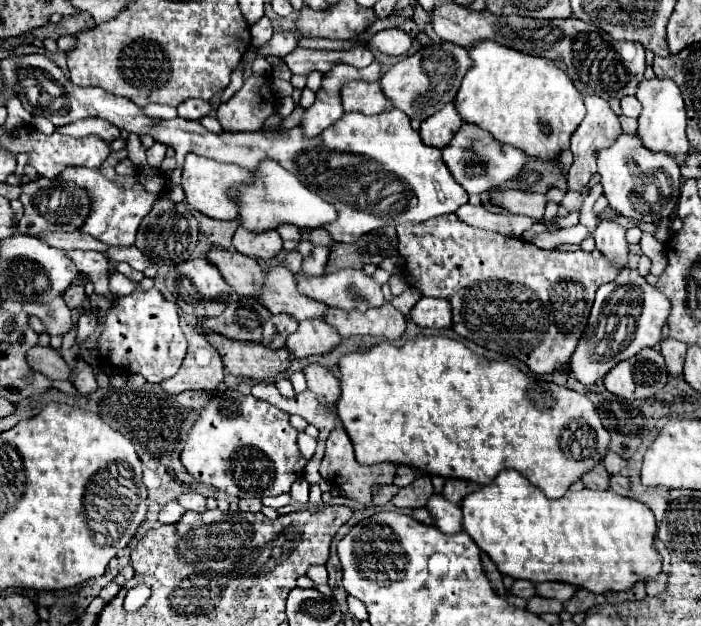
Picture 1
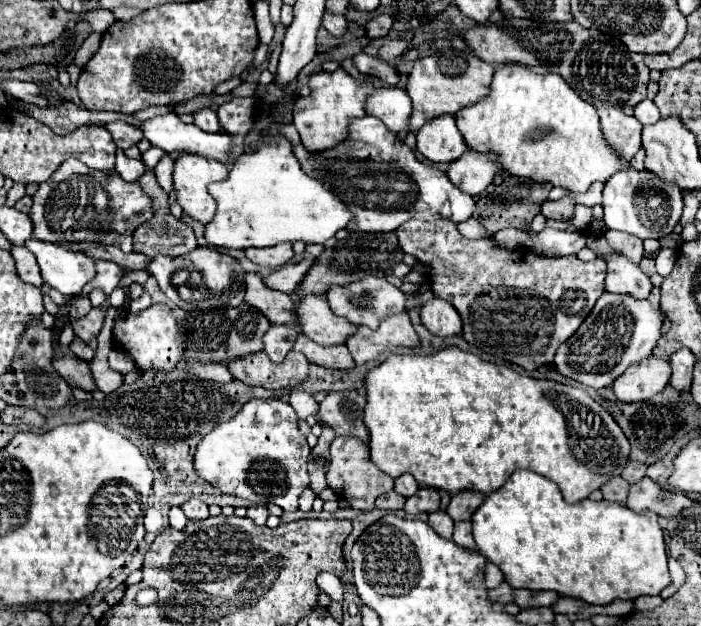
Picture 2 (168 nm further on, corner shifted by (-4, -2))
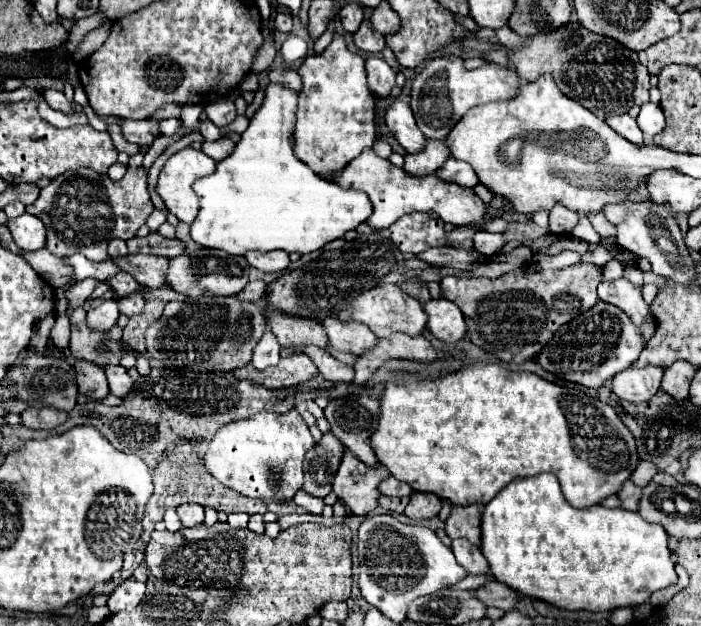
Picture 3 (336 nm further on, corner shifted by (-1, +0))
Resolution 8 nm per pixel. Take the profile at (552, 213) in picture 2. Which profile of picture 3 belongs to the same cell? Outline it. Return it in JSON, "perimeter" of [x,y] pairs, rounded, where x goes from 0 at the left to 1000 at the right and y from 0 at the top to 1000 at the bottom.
{"perimeter":[[[790,329],[790,335],[785,339],[785,371],[793,377],[813,377],[822,358],[825,342],[805,329]]]}

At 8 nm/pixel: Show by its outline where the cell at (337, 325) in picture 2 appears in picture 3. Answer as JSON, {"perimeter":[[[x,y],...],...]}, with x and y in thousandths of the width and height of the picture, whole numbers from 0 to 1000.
{"perimeter":[[[465,508],[459,514],[471,553],[465,556],[479,575],[488,575],[499,585],[505,585],[508,572],[516,569],[522,559],[534,556],[539,550],[539,537],[525,521],[516,521],[511,514],[485,514],[482,508]]]}

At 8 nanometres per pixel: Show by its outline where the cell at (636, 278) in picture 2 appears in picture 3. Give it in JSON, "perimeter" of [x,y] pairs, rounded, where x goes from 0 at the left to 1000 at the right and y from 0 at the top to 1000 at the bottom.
{"perimeter":[[[893,444],[867,450],[859,447],[853,454],[853,476],[859,482],[882,489],[907,521],[916,521],[916,514],[930,502],[927,489],[919,482],[913,460],[902,457]]]}

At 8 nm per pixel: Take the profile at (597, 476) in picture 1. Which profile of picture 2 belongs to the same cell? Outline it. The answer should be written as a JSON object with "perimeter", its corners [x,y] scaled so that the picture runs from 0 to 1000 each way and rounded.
{"perimeter":[[[874,760],[866,773],[857,776],[863,799],[874,799],[874,802],[886,802],[886,805],[892,805],[894,783],[897,783],[897,773],[886,760]]]}

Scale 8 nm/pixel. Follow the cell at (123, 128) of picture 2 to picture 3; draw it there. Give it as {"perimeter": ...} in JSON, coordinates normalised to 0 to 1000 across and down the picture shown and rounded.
{"perimeter":[[[177,192],[174,214],[183,227],[191,227],[197,233],[214,233],[228,214],[225,192]]]}

